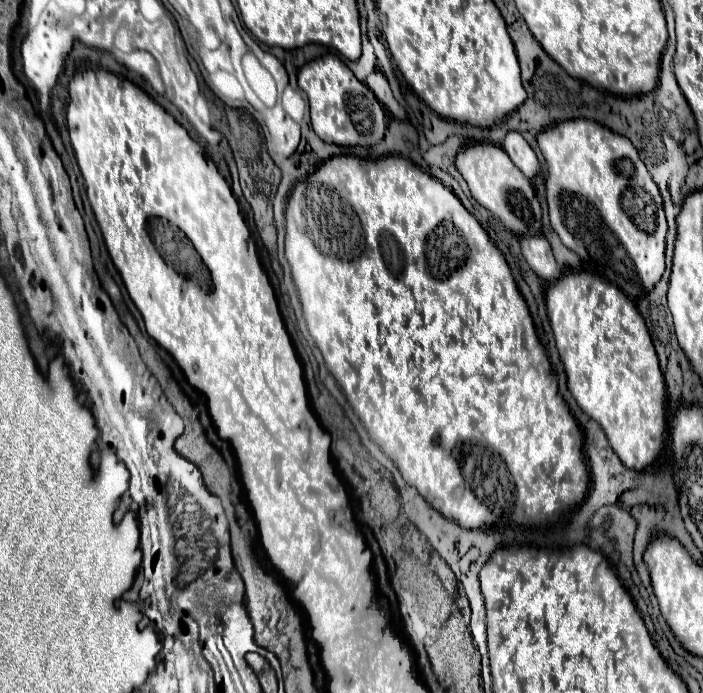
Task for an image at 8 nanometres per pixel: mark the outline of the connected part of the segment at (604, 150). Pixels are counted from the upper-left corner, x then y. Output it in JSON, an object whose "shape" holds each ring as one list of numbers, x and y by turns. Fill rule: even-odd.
{"shape":[[576,118,540,132,538,146,548,166,546,198,550,210,550,224,562,244,574,250,586,266,594,268,594,274,618,286,632,300,638,300,640,296,648,294,664,272,664,242,668,228,658,186,654,184,648,168,640,160,634,144,602,124,596,124,586,118],[598,248,602,256,596,256]]}

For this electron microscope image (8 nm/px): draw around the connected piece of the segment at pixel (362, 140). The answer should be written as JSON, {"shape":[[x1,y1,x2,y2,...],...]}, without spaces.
{"shape":[[324,54,304,64,298,72,298,86,308,96,312,128,324,142,338,146,374,146,384,138,386,114,382,104,366,84,352,76,338,56]]}

